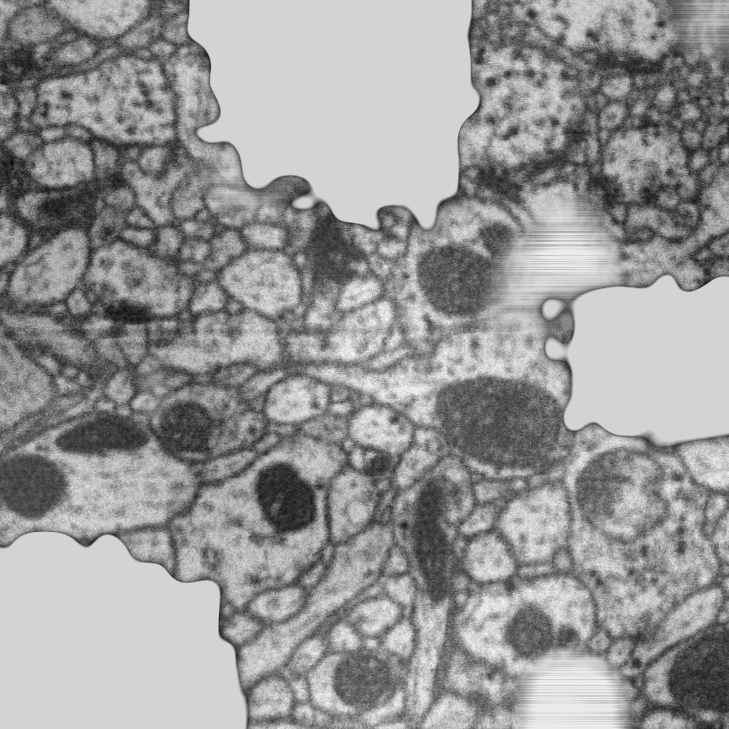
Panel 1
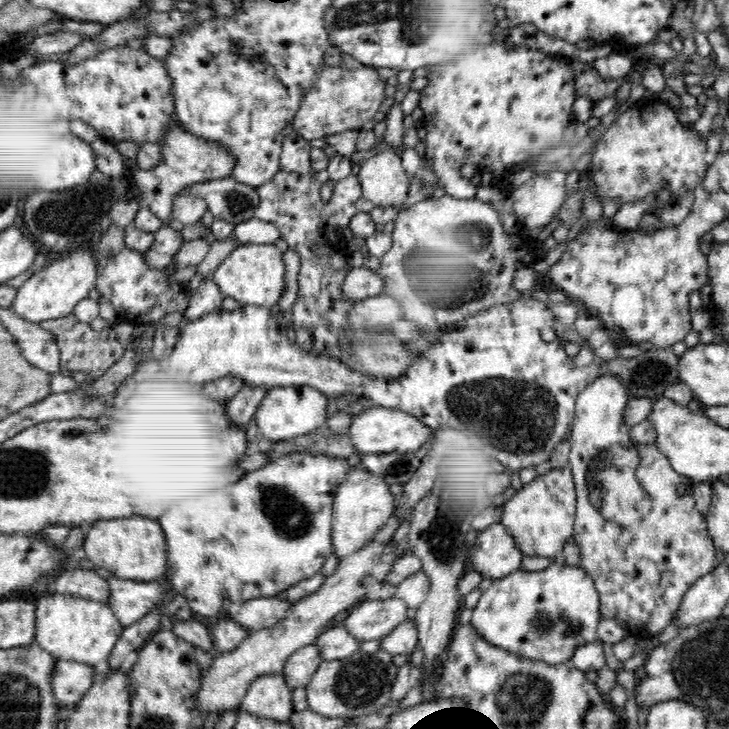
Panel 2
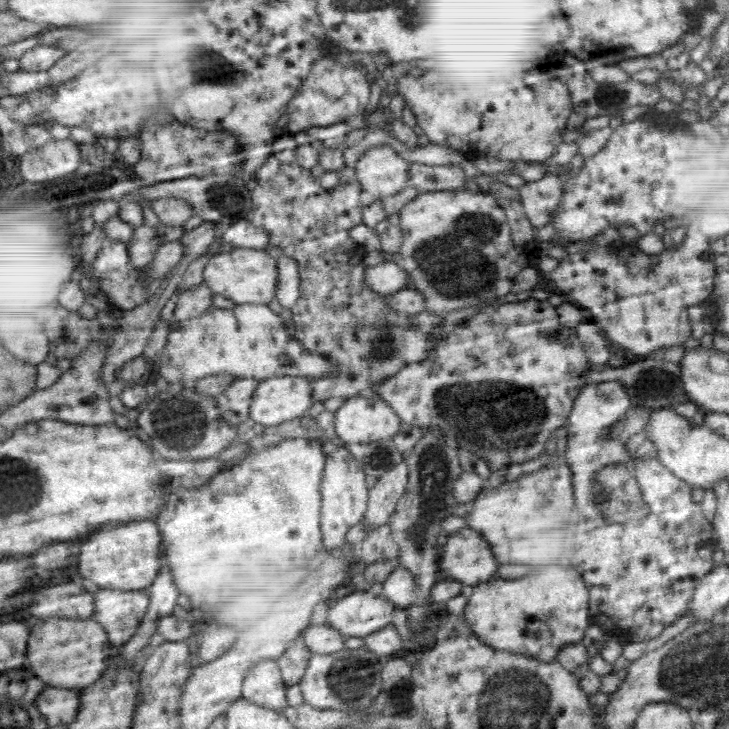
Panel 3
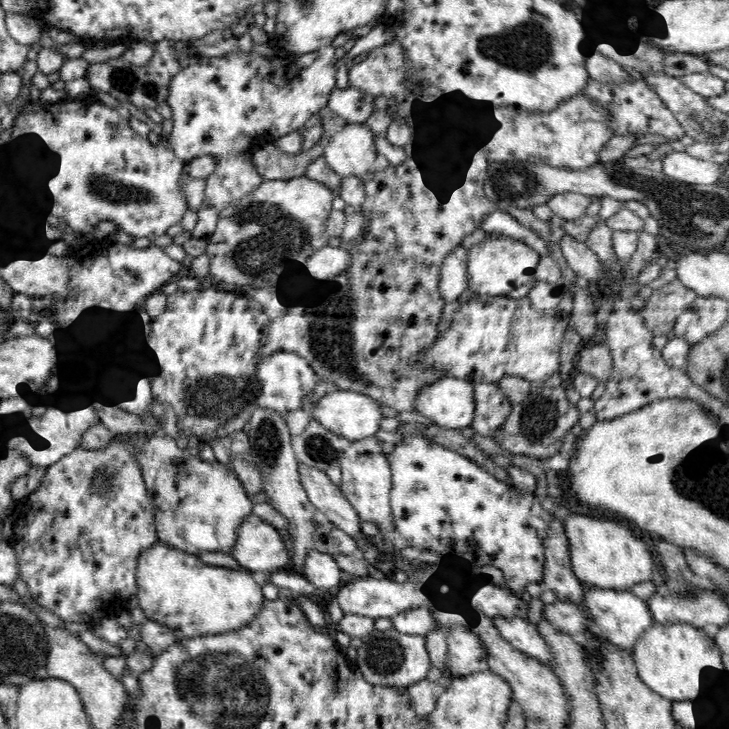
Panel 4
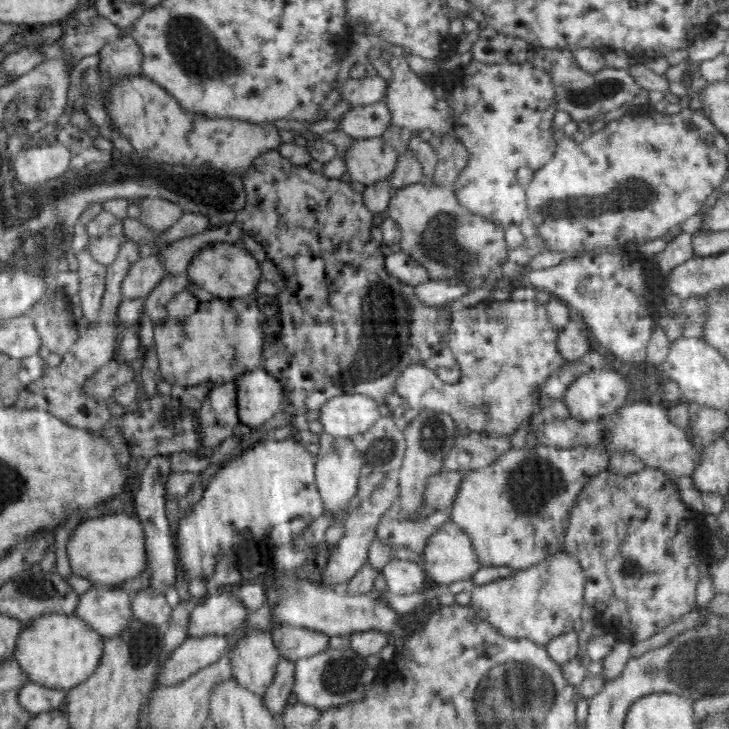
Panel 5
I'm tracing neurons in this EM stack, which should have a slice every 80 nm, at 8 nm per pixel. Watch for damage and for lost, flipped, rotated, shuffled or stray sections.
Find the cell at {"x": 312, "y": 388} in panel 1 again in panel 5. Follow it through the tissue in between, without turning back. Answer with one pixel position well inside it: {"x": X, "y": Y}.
{"x": 260, "y": 396}

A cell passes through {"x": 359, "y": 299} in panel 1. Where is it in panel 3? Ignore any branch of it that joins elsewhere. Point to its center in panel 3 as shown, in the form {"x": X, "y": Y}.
{"x": 387, "y": 278}

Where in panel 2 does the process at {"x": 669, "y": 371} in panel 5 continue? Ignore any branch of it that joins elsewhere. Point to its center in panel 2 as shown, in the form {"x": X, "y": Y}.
{"x": 720, "y": 377}

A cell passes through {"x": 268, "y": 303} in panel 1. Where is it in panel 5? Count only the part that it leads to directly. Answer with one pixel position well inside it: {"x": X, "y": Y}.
{"x": 228, "y": 271}

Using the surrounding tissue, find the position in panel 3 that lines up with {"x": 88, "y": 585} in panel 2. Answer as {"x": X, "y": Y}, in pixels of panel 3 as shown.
{"x": 86, "y": 606}

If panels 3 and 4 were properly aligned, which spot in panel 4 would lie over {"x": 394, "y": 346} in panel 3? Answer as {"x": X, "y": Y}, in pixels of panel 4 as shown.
{"x": 318, "y": 337}

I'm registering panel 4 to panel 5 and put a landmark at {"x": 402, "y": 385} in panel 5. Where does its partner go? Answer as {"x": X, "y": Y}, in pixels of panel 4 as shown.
{"x": 302, "y": 376}

